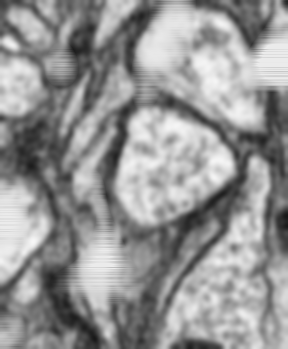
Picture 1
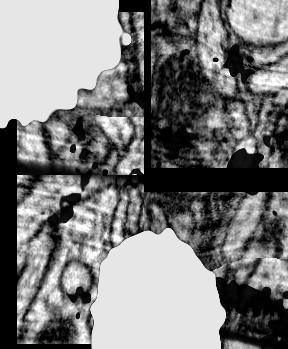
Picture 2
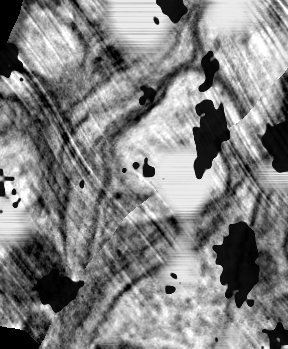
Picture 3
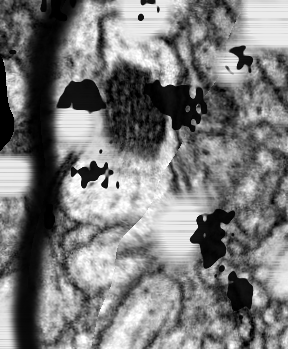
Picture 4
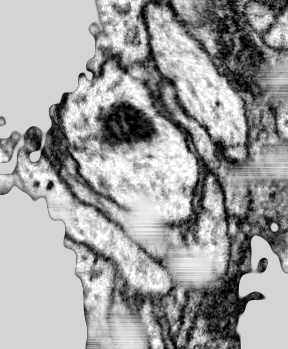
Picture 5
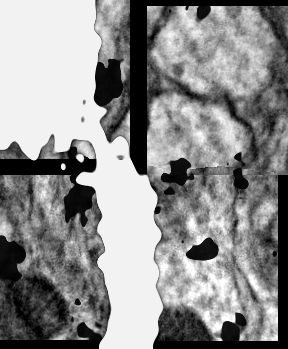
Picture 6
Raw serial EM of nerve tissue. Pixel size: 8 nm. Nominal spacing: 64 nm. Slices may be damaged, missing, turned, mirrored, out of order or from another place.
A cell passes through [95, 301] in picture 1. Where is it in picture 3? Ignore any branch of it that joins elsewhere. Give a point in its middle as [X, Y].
[78, 216]

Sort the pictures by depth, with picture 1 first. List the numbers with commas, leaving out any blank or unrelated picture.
1, 3, 6, 5, 2, 4

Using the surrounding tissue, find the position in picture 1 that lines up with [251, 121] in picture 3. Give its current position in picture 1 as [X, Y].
[237, 92]

